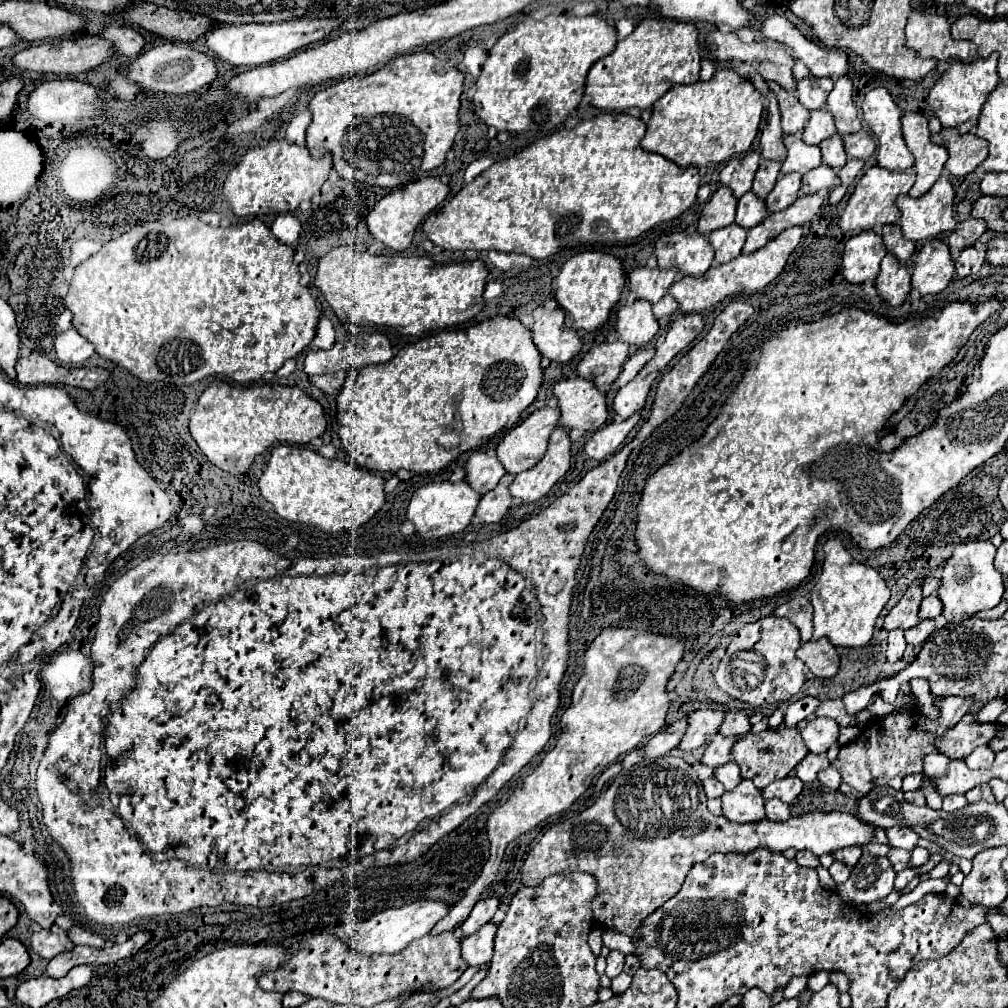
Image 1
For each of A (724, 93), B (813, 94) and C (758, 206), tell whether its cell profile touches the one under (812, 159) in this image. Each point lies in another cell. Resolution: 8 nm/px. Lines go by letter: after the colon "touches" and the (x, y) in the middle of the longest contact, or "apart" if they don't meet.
A: apart
B: apart
C: apart

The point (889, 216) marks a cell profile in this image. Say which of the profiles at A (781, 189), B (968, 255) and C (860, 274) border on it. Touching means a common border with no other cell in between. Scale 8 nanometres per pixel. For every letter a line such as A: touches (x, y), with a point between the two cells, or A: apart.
A: apart
B: apart
C: touches (863, 229)

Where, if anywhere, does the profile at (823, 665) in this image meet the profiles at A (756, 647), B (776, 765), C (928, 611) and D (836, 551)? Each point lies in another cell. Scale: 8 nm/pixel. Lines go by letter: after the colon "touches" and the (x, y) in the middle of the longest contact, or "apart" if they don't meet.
A: touches (799, 658)
B: apart
C: apart
D: touches (826, 638)

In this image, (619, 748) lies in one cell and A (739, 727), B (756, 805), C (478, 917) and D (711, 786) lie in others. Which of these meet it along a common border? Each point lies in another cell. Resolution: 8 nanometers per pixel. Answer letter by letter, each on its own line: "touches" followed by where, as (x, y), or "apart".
A: apart
B: apart
C: touches (472, 909)
D: apart

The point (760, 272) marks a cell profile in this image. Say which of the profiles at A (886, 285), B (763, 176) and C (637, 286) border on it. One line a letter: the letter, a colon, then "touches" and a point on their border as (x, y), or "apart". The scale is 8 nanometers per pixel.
A: apart
B: apart
C: touches (672, 283)

